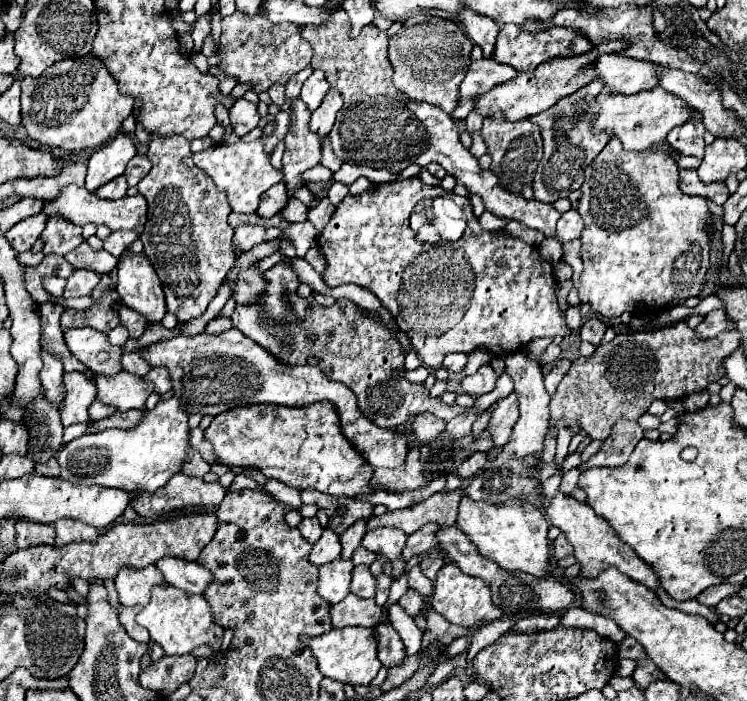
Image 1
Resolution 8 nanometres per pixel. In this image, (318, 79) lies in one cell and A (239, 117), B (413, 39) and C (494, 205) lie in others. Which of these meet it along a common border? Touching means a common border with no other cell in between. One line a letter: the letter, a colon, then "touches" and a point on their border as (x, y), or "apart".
A: apart
B: apart
C: touches (324, 75)

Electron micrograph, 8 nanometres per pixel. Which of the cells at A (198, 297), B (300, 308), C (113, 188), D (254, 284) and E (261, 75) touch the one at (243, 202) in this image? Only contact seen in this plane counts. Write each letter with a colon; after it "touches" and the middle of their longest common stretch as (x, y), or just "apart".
A: touches (214, 181)
B: apart
C: apart
D: apart
E: apart

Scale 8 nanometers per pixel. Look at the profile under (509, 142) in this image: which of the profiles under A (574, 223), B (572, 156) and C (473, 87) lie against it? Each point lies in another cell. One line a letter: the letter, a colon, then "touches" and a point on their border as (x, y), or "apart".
A: apart
B: touches (542, 146)
C: apart

